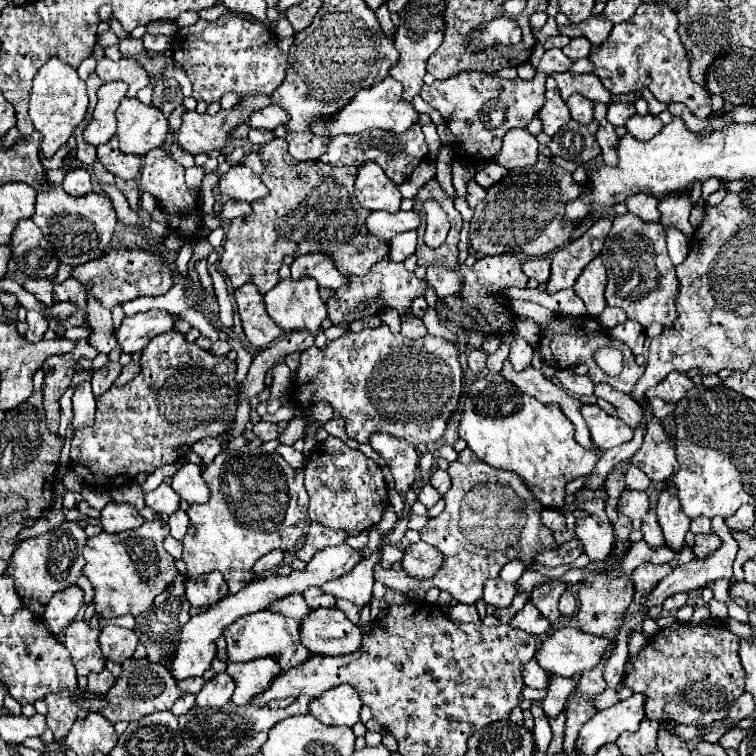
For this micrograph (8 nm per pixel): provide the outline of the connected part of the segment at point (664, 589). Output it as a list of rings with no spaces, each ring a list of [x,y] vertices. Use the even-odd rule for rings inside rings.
[[[712,518],[711,525],[714,534],[716,534],[716,536],[720,538],[720,542],[722,542],[720,548],[718,548],[712,556],[708,556],[708,558],[704,558],[704,560],[692,560],[692,562],[688,562],[688,564],[674,566],[674,568],[672,568],[672,574],[666,576],[666,578],[662,578],[662,580],[656,584],[656,588],[652,588],[652,592],[646,596],[644,608],[662,606],[666,598],[670,598],[670,596],[674,596],[674,594],[678,594],[678,592],[690,592],[690,590],[696,590],[696,588],[704,588],[704,586],[706,586],[708,582],[712,582],[712,580],[730,578],[730,576],[732,576],[732,562],[734,562],[734,558],[736,558],[736,554],[738,554],[738,542],[732,538],[732,534],[730,534],[730,530],[726,528],[726,522],[724,522],[722,518]]]

